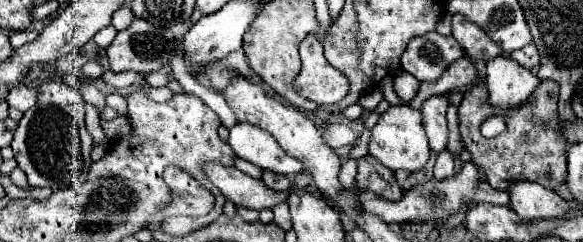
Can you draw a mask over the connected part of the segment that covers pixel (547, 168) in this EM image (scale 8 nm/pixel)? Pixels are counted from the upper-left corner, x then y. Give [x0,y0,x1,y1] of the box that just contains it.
[458,80,566,190]

